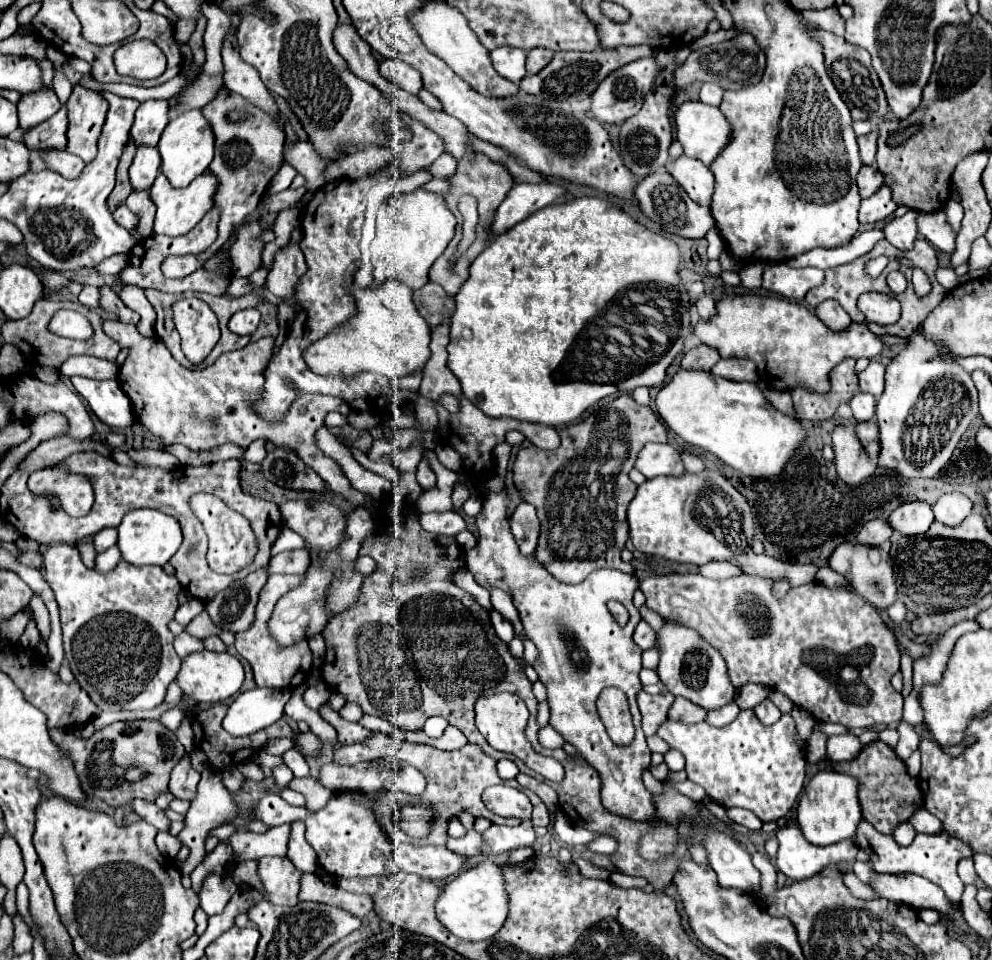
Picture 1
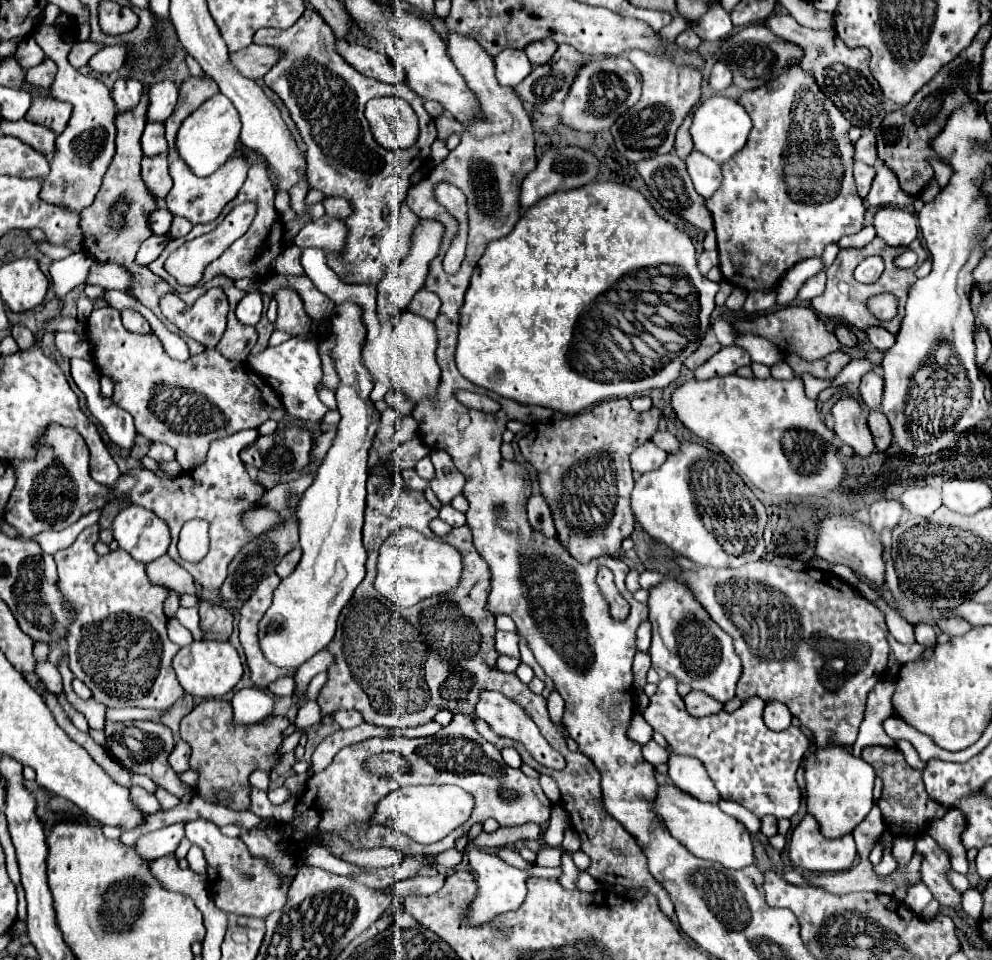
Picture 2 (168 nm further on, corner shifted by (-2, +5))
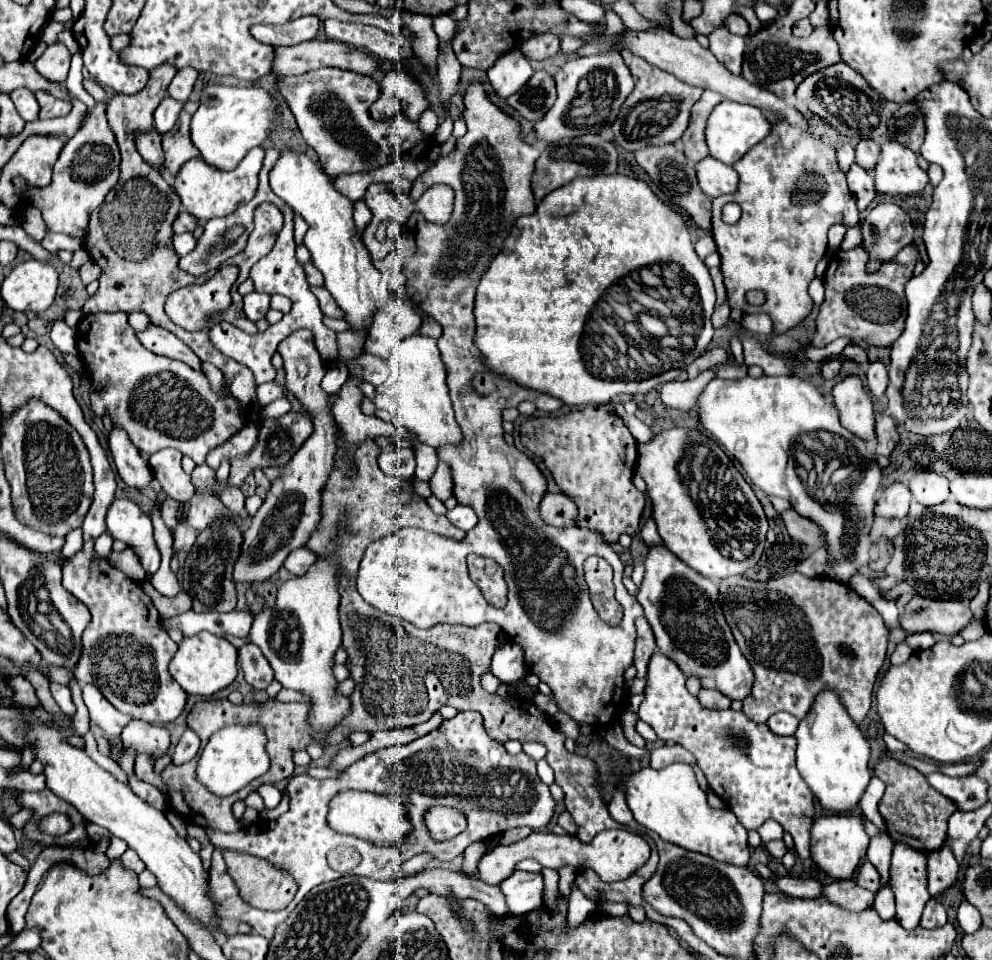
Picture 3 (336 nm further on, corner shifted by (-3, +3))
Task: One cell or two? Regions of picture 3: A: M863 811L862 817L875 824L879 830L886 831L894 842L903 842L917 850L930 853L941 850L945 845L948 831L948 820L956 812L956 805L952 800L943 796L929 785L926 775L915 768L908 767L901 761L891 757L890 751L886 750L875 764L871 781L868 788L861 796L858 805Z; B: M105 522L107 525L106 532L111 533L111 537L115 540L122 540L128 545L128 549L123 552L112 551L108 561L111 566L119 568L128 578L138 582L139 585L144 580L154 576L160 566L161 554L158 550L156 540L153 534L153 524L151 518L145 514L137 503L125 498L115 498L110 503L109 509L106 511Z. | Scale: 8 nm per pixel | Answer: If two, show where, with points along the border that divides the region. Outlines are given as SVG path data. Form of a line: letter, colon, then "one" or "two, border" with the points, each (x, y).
A: two, border (873, 775), (884, 784), (877, 809), (886, 830)
B: two, border (128, 547), (134, 549), (148, 577)

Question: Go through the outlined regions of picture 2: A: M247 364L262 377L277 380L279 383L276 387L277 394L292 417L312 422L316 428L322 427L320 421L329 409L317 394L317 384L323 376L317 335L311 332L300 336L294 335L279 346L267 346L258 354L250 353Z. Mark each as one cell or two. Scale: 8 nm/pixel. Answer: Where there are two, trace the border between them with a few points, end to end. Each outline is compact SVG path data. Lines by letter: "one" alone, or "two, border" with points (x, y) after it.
A: one

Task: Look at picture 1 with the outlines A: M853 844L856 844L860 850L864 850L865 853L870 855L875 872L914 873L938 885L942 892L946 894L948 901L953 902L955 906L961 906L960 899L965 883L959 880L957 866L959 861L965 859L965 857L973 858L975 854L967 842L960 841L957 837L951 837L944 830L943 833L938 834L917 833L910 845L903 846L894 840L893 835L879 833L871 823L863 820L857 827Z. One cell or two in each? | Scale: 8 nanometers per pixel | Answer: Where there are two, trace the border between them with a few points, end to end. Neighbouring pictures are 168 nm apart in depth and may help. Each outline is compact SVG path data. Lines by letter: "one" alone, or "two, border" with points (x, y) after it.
A: one

